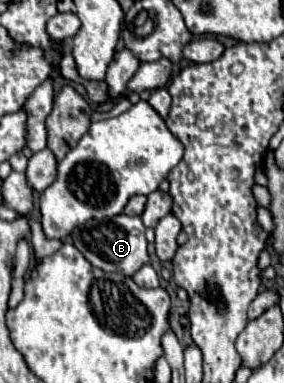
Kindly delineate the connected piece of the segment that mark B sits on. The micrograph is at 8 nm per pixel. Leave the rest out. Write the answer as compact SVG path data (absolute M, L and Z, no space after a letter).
M116 215L110 219L90 219L84 225L76 227L72 231L74 247L98 269L102 271L118 271L124 275L134 275L142 265L148 263L148 251L146 251L146 237L144 237L144 223L140 217L130 215Z

